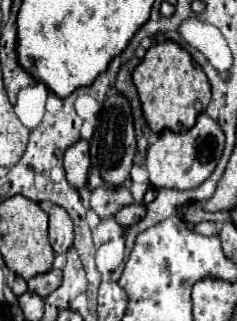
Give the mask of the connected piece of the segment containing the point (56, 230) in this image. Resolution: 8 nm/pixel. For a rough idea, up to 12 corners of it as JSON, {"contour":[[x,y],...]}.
{"contour":[[59,205],[49,211],[55,253],[73,245],[73,221]]}

